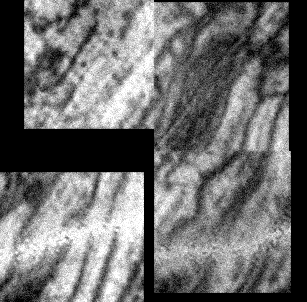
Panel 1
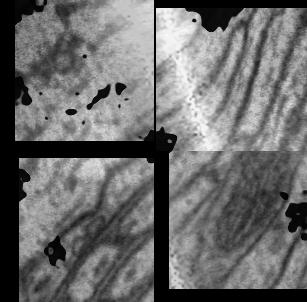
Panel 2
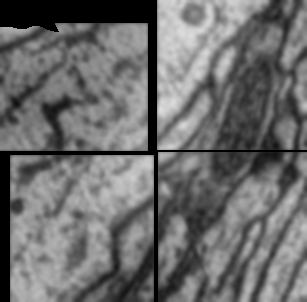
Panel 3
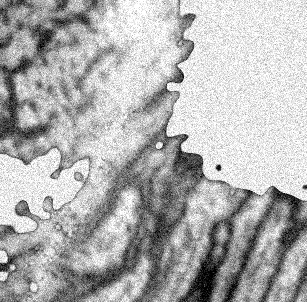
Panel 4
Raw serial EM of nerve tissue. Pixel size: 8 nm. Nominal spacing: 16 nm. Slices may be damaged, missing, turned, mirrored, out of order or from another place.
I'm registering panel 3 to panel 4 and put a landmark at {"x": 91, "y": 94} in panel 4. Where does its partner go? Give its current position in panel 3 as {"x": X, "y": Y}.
{"x": 123, "y": 104}

